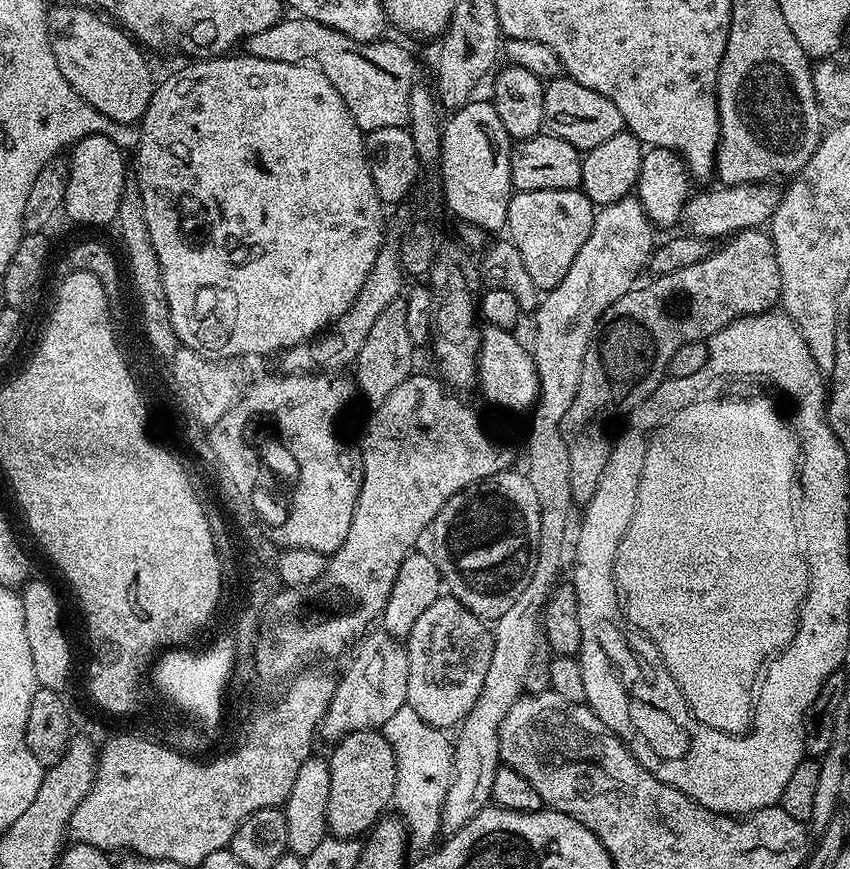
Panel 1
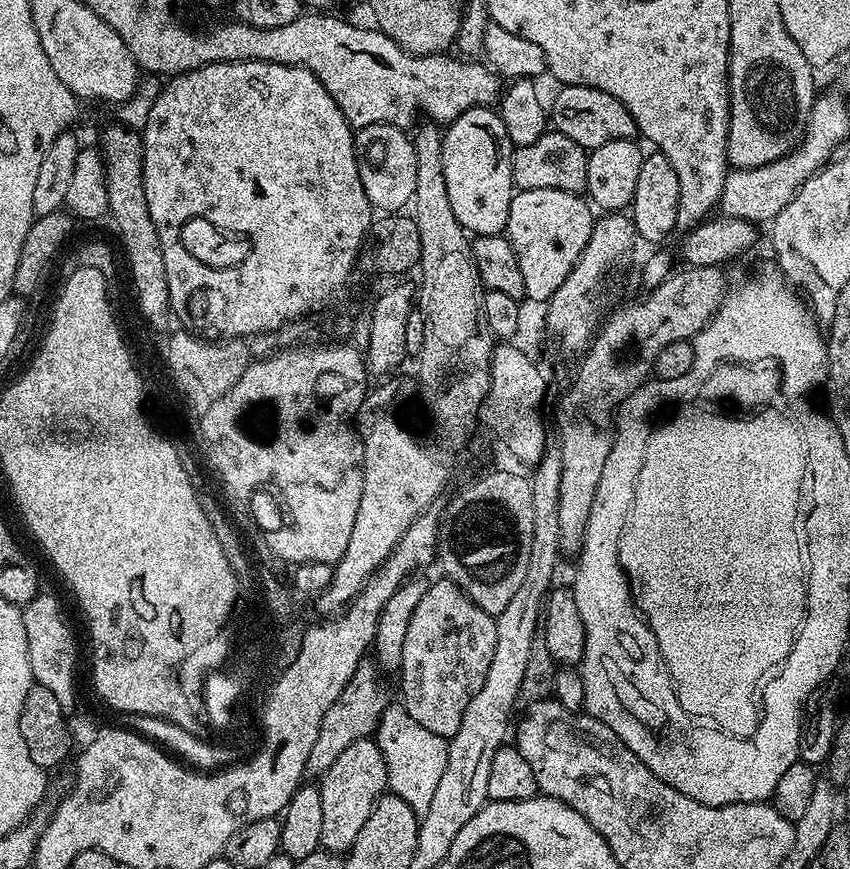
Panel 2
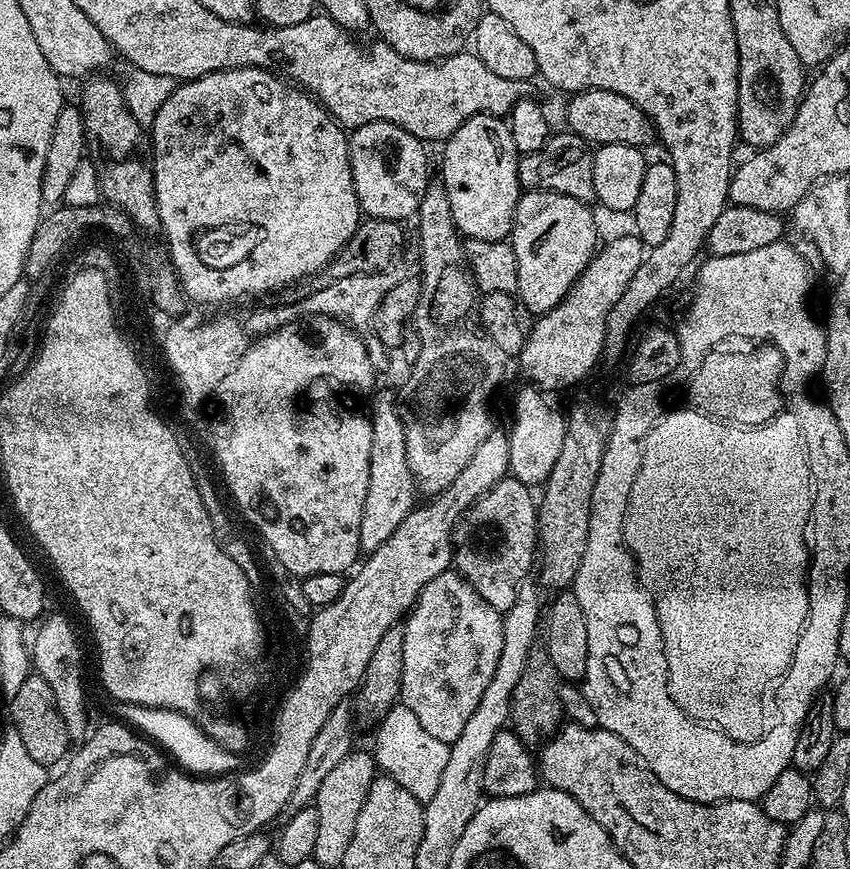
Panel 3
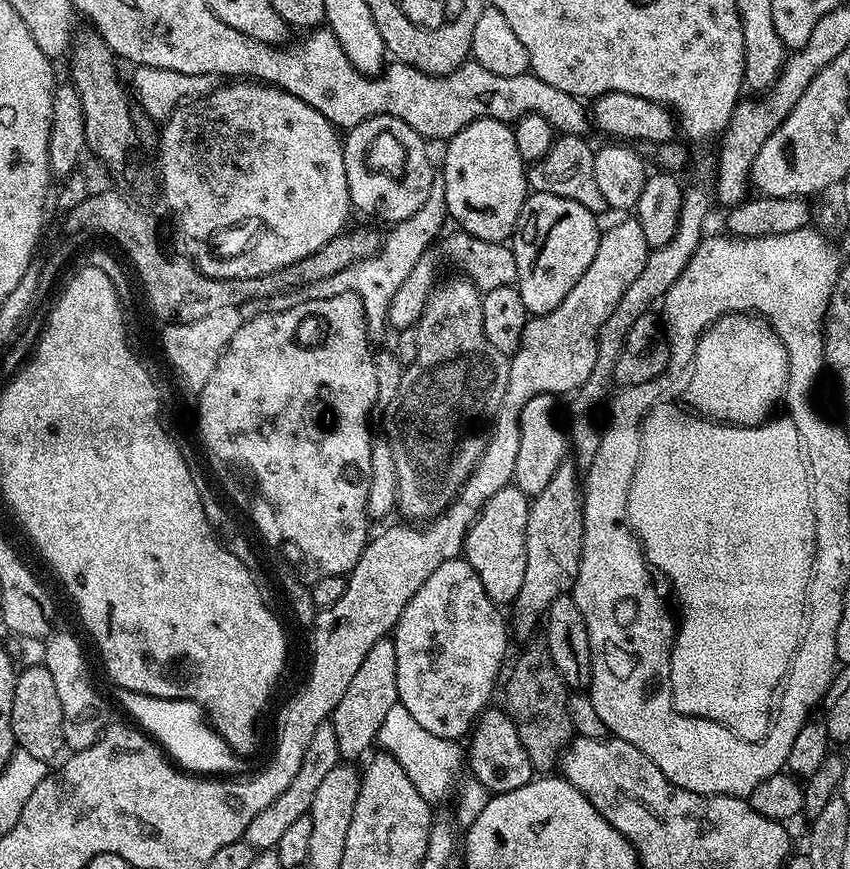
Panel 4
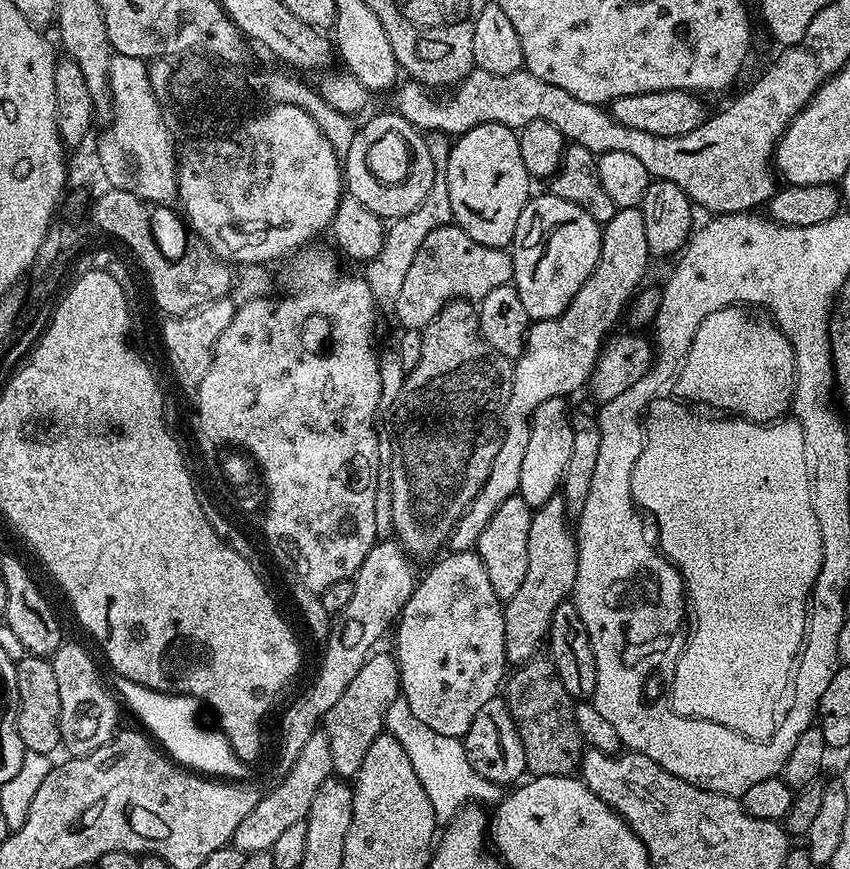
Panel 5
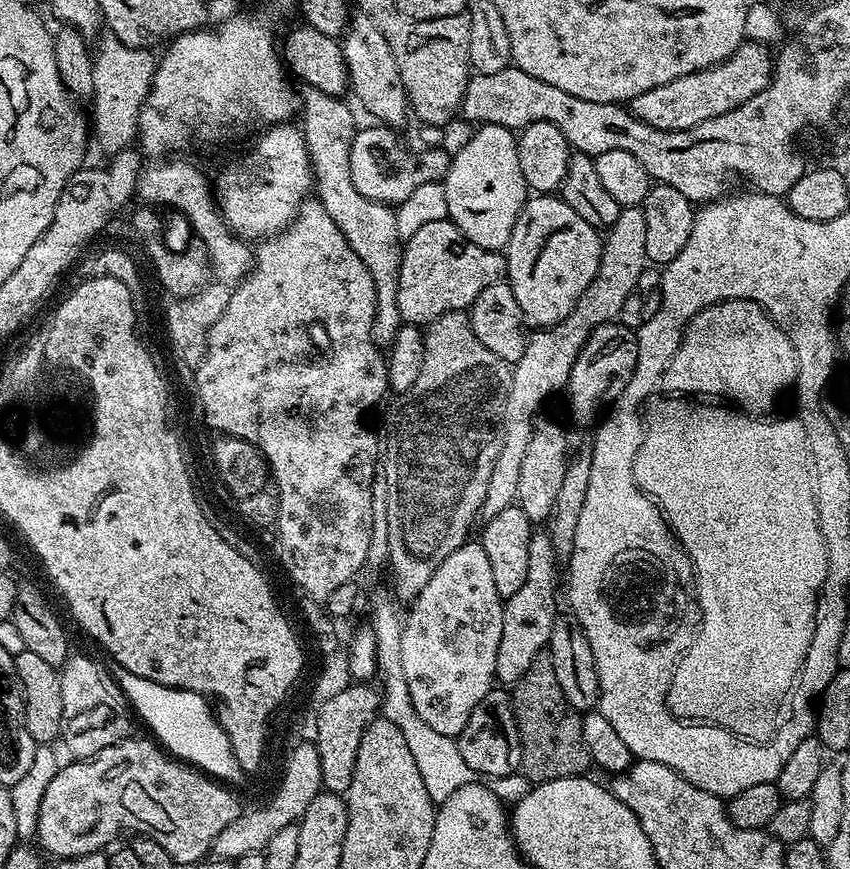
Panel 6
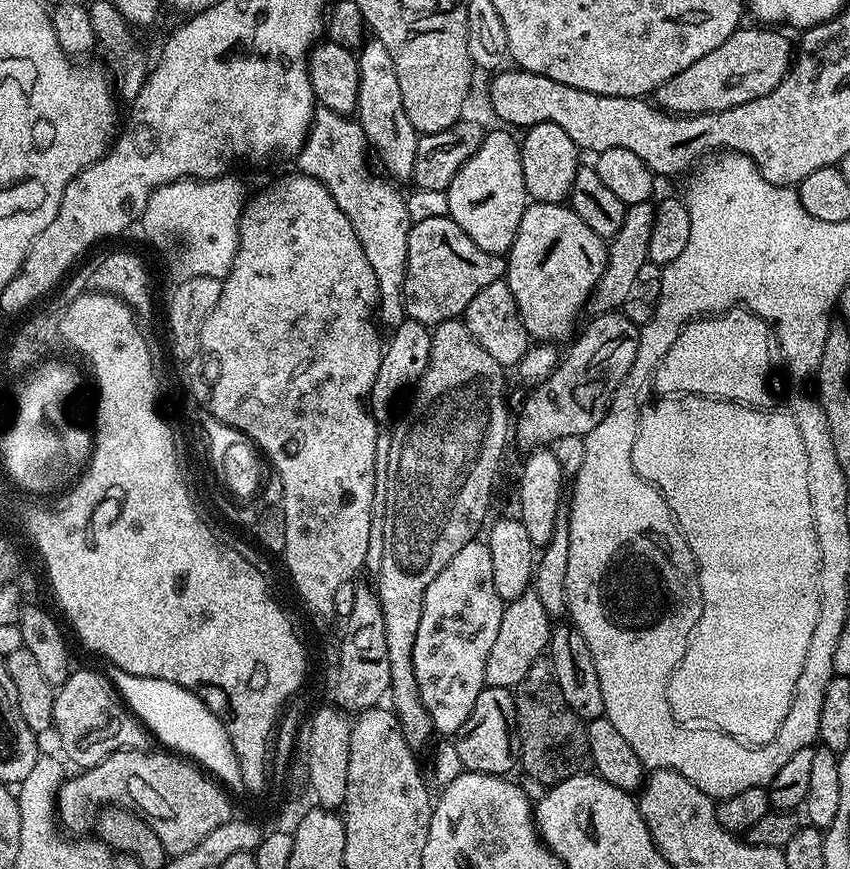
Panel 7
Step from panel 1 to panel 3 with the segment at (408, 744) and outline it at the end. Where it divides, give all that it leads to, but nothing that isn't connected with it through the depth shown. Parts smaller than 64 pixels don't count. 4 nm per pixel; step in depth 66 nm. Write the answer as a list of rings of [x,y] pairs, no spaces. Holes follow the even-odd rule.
[[[403,702],[393,704],[391,710],[381,718],[380,723],[375,725],[374,732],[376,732],[374,755],[377,769],[383,775],[394,778],[394,782],[398,782],[402,790],[410,790],[414,798],[422,802],[434,798],[434,793],[438,791],[438,782],[442,782],[442,770],[446,770],[450,746],[446,742],[438,742],[438,738],[433,738]]]

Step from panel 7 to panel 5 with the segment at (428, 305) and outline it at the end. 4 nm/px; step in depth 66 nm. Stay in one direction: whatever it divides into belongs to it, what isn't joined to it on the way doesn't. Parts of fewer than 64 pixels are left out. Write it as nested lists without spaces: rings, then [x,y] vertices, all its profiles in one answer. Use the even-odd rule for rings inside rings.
[[[448,223],[440,229],[431,230],[422,241],[422,246],[410,265],[410,270],[403,279],[402,290],[399,291],[394,307],[396,320],[404,330],[422,330],[436,315],[448,305],[451,300],[470,300],[479,302],[490,294],[490,290],[498,290],[498,286],[512,284],[512,257],[503,248],[482,246],[482,242],[474,242],[470,234],[456,227],[455,223]]]

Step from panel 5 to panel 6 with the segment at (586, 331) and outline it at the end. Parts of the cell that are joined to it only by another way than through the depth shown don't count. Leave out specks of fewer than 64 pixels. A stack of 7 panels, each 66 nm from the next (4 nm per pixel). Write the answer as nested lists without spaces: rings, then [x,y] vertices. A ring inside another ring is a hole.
[[[621,208],[618,222],[614,222],[614,226],[607,229],[603,237],[598,270],[590,286],[586,286],[582,298],[578,298],[574,310],[570,310],[568,317],[554,326],[535,329],[529,335],[526,350],[522,350],[522,358],[518,358],[518,362],[511,365],[512,381],[502,417],[504,441],[502,450],[498,450],[498,462],[494,462],[494,471],[490,474],[486,502],[482,502],[480,511],[480,516],[485,521],[516,504],[520,467],[526,454],[526,446],[532,437],[534,421],[537,419],[536,411],[543,406],[544,400],[550,399],[559,388],[561,391],[567,385],[570,370],[574,370],[574,362],[582,346],[586,346],[590,334],[598,326],[613,323],[619,317],[616,315],[623,310],[624,303],[631,298],[644,268],[648,267],[644,209]]]

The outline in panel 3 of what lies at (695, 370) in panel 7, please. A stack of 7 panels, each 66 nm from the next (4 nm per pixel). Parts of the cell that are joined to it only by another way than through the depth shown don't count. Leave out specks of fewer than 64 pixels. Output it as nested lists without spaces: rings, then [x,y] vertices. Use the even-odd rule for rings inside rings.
[[[771,346],[757,348],[760,348],[757,352],[720,352],[724,350],[709,352],[708,357],[702,362],[702,366],[698,366],[698,370],[693,374],[691,380],[687,381],[687,403],[696,411],[704,413],[705,416],[711,416],[714,420],[741,424],[744,428],[758,426],[768,420],[773,420],[782,408],[782,381],[785,379],[784,355]]]

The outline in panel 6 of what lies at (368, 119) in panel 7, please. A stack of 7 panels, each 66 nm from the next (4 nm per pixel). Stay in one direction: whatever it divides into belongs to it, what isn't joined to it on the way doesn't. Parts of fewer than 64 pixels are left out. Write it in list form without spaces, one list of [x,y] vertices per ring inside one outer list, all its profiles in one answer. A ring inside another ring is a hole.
[[[356,14],[351,17],[348,31],[342,37],[342,47],[346,58],[346,70],[348,71],[348,82],[351,95],[356,95],[360,99],[360,104],[372,116],[377,116],[381,125],[393,130],[403,129],[404,115],[409,115],[408,95],[402,86],[402,74],[398,74],[398,62],[394,62],[394,50],[390,50],[390,42],[386,42],[386,37],[370,17],[363,14]]]

